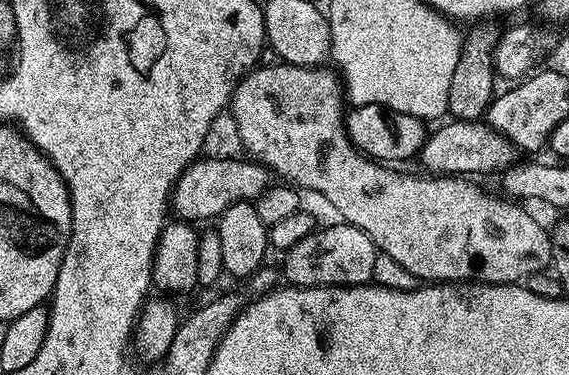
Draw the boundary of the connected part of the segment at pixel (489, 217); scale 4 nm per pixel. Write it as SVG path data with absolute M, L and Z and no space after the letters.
M265 65L251 70L251 72L238 81L233 100L231 102L231 113L233 109L233 125L237 128L237 137L241 140L241 145L246 149L248 156L256 161L258 165L265 166L270 174L277 173L282 182L288 183L298 190L306 191L310 189L313 193L322 193L329 200L329 205L338 213L340 220L347 225L359 227L362 233L366 233L377 246L378 250L391 259L396 259L398 263L403 263L411 275L415 275L421 283L468 283L471 281L481 281L485 285L516 285L528 282L528 277L533 277L536 273L548 270L553 263L553 239L548 228L544 229L531 214L528 213L524 204L510 199L496 192L488 193L485 189L480 189L477 185L472 185L472 180L461 175L421 175L425 177L412 177L409 173L396 173L396 168L382 163L376 159L370 159L364 153L358 151L347 132L347 98L343 92L343 81L332 68L314 67L311 65Z

